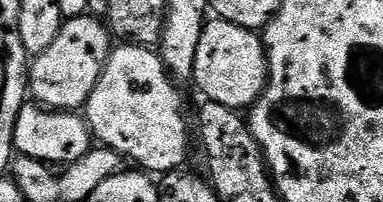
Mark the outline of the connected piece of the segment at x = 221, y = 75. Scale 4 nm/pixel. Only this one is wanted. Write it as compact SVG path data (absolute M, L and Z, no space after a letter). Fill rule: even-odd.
M218 17L204 22L201 41L197 41L193 83L207 94L206 98L212 103L250 109L267 84L267 49L262 38L250 27Z

